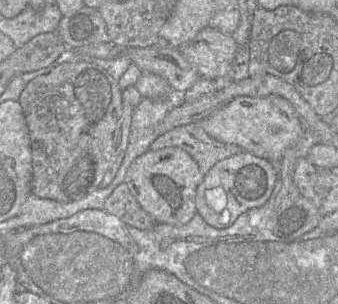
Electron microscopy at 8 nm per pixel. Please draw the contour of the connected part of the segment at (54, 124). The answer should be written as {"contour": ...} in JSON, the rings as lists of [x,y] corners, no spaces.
{"contour":[[[85,61],[59,64],[52,68],[47,74],[42,74],[34,80],[31,80],[22,91],[18,101],[21,104],[30,136],[33,169],[31,194],[38,198],[50,199],[58,202],[78,201],[88,195],[91,191],[101,188],[101,183],[104,180],[104,174],[107,170],[114,170],[116,176],[127,149],[133,108],[128,104],[123,104],[122,90],[118,86],[117,81],[105,70],[98,68],[92,62]]]}

